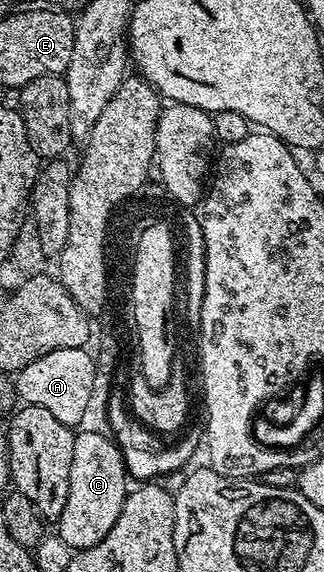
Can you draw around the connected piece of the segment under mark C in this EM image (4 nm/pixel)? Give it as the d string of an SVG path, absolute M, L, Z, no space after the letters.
M78 432L73 438L73 450L71 451L71 483L67 491L67 507L63 507L60 517L56 518L56 536L67 543L75 551L95 547L103 539L107 539L107 531L115 527L115 519L119 519L119 511L123 511L123 503L127 492L127 472L124 457L120 448L111 436L95 434L94 432Z

